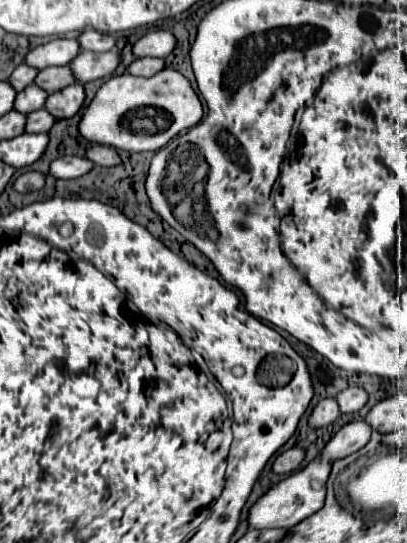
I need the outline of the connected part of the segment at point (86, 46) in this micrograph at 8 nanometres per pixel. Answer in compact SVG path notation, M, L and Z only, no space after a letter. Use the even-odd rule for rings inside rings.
M85 30L79 34L79 48L81 50L91 50L91 52L109 52L115 48L115 38L95 32L95 30Z

